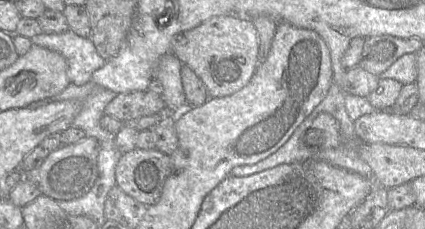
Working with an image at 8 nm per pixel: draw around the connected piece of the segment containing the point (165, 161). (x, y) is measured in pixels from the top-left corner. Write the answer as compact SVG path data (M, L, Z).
M135 148L123 153L116 166L116 185L138 202L149 207L161 197L165 181L172 171L172 161L168 154L158 149Z

